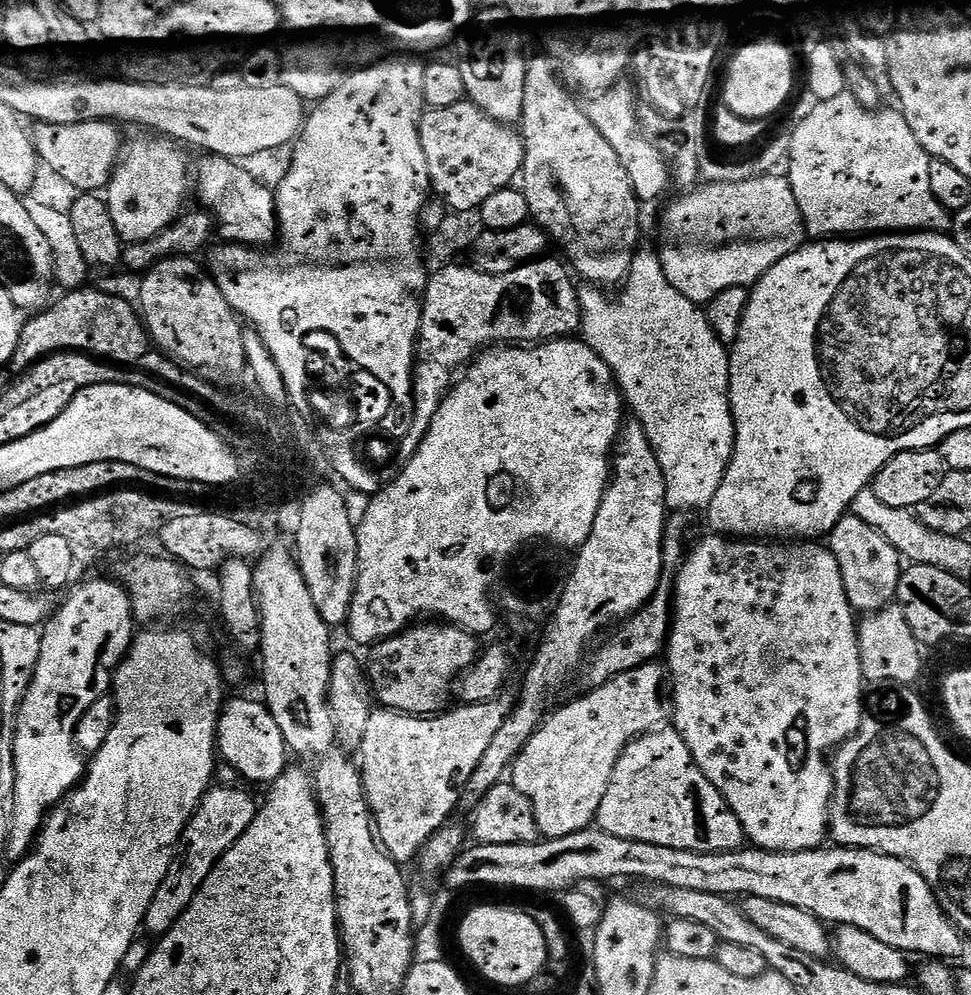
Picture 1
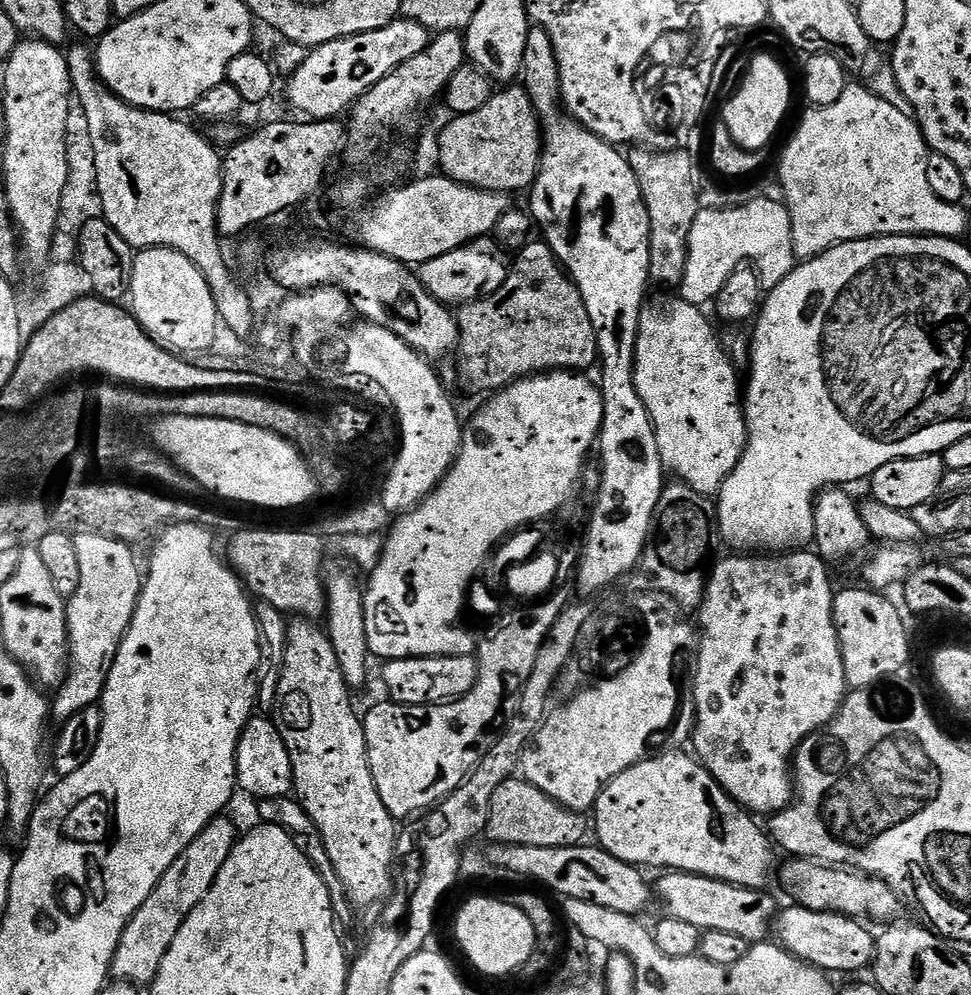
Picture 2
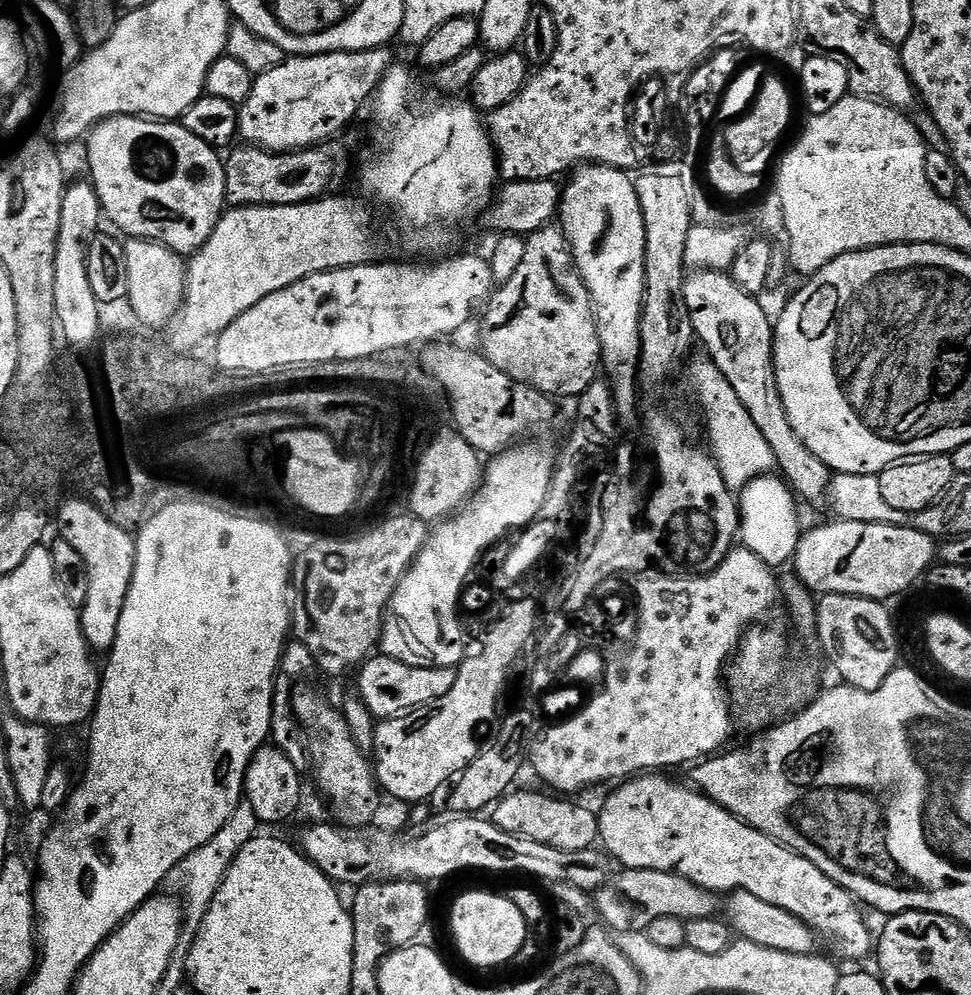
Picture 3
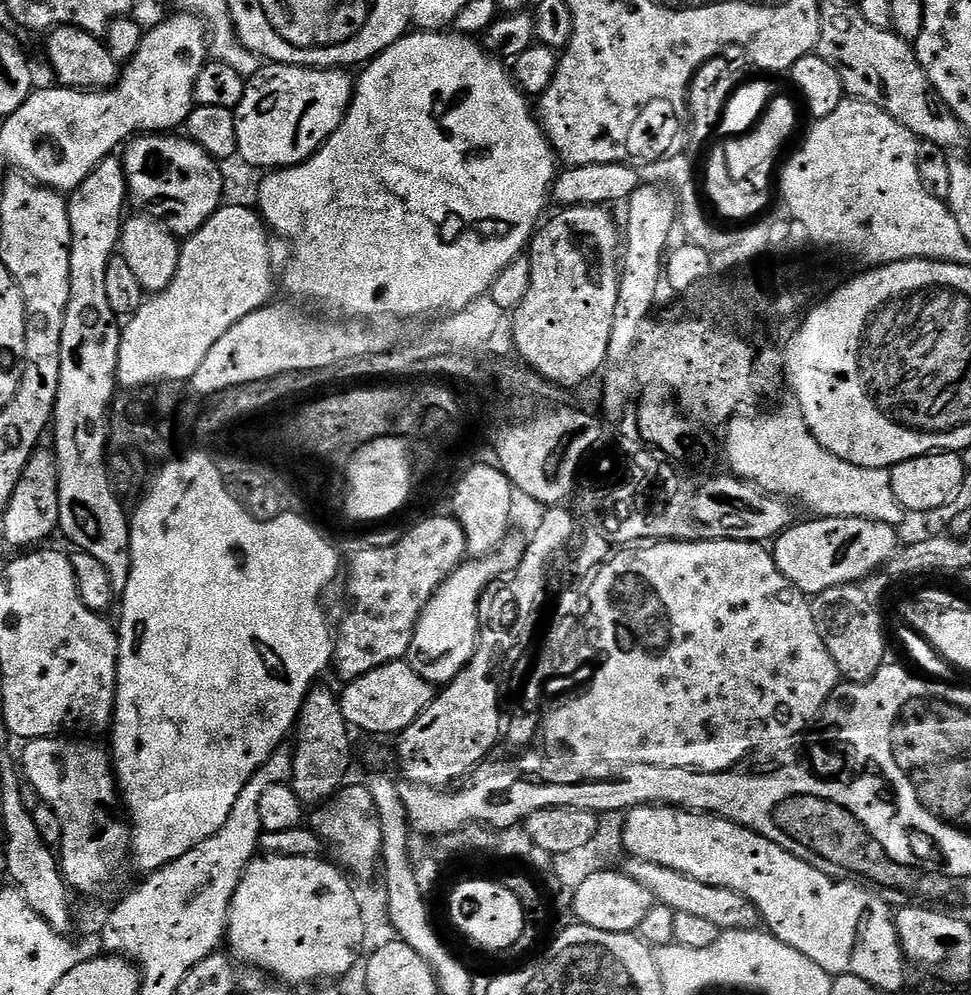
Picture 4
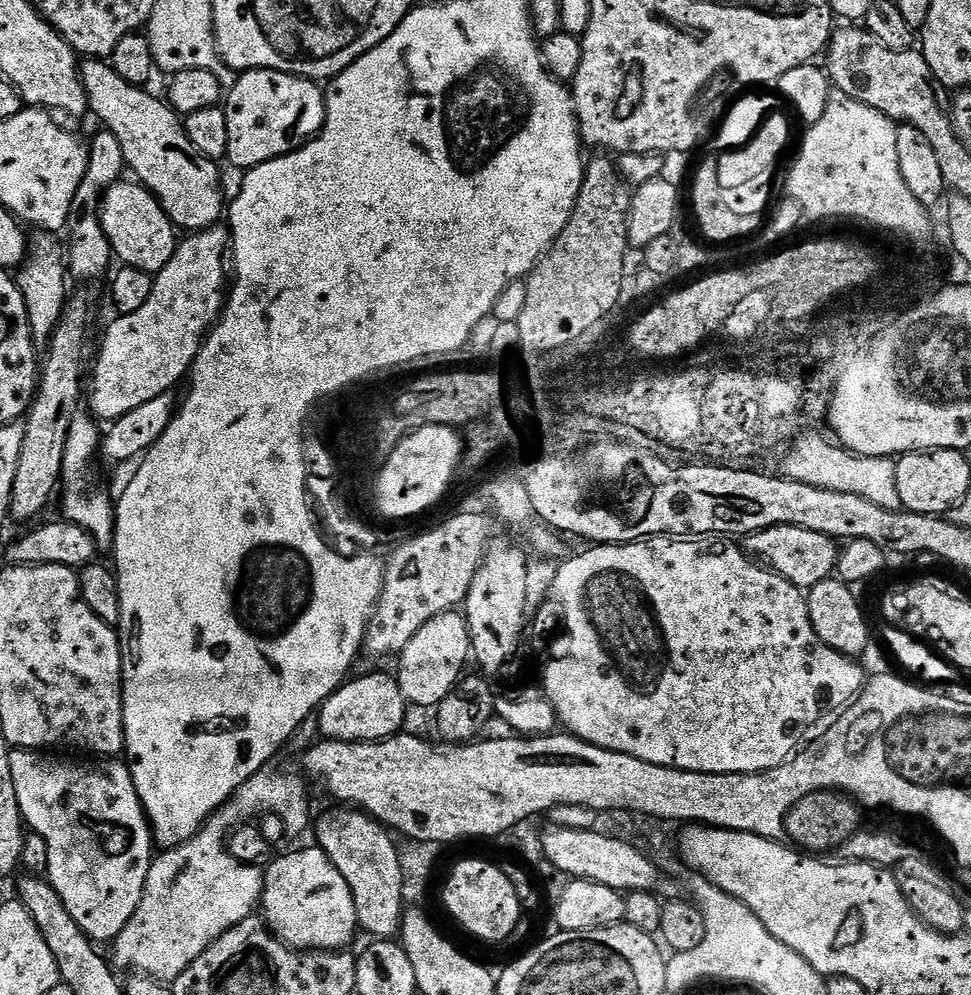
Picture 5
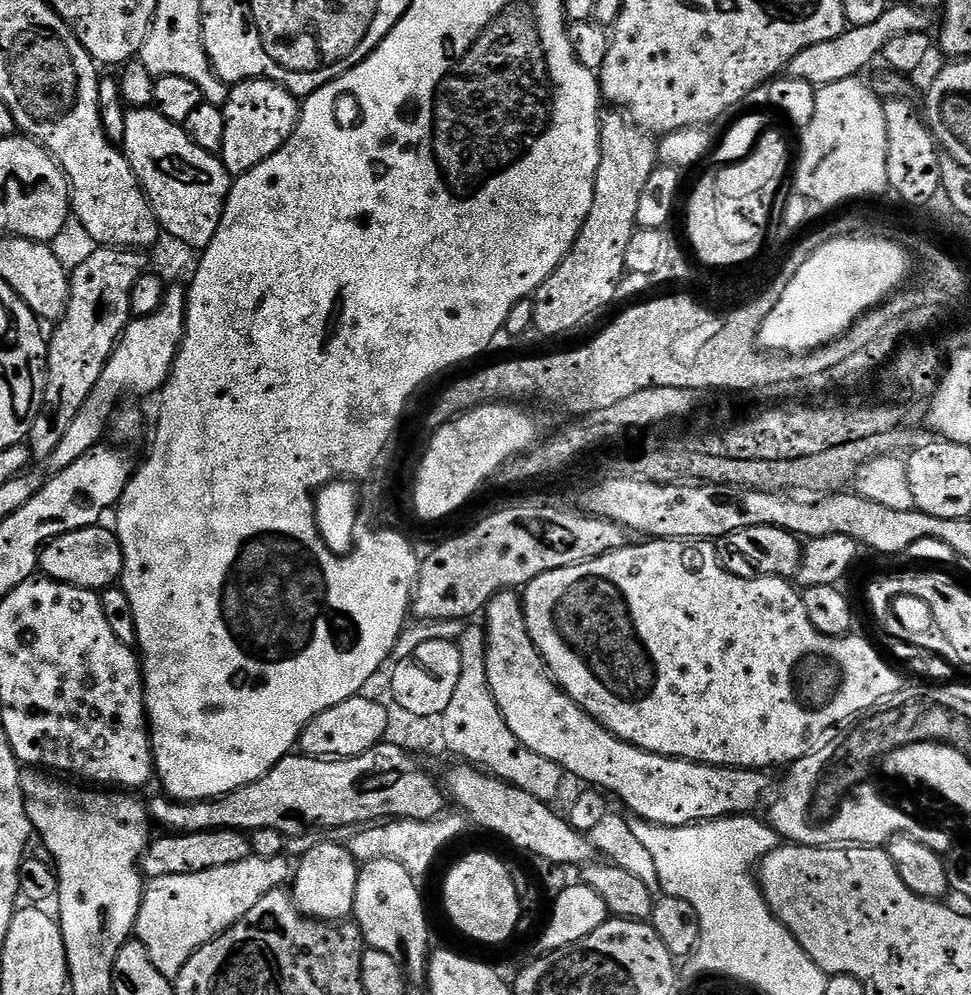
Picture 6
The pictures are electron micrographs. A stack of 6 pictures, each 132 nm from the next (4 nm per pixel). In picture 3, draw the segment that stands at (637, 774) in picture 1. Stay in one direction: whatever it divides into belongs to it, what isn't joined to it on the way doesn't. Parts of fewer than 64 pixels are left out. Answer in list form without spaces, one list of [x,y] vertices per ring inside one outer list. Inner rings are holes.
[[[640,774],[635,778],[629,779],[627,782],[621,783],[608,796],[608,801],[601,808],[598,808],[600,817],[600,834],[599,843],[602,845],[603,851],[607,853],[613,861],[616,860],[625,869],[637,868],[638,870],[662,870],[663,872],[676,872],[680,876],[685,876],[690,882],[694,882],[698,886],[702,886],[706,890],[717,894],[731,894],[737,890],[741,892],[749,892],[754,894],[754,898],[762,898],[762,902],[770,902],[770,906],[778,906],[782,910],[786,910],[790,914],[794,914],[794,918],[802,918],[802,922],[816,933],[821,941],[824,940],[841,956],[844,960],[860,960],[863,956],[871,957],[874,952],[874,932],[868,929],[868,924],[864,921],[861,905],[857,903],[850,893],[842,886],[838,886],[830,878],[826,878],[826,874],[822,874],[822,870],[818,870],[818,866],[814,866],[814,862],[806,862],[806,858],[802,858],[797,852],[790,851],[789,848],[783,848],[779,842],[772,840],[766,834],[762,834],[758,830],[754,830],[749,824],[744,824],[734,814],[730,814],[722,806],[718,806],[712,799],[703,795],[691,787],[683,788],[680,784],[675,784],[672,780],[667,780],[664,774]]]

